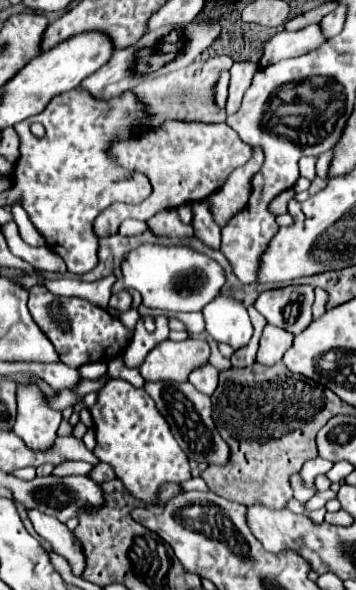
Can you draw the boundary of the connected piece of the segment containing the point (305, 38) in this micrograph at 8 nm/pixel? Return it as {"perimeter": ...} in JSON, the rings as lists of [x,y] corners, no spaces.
{"perimeter":[[[309,25],[293,33],[281,31],[265,43],[263,55],[259,59],[259,67],[273,65],[275,61],[281,61],[287,57],[299,57],[301,53],[309,53],[323,43],[325,43],[325,37],[321,35],[319,25]]]}

